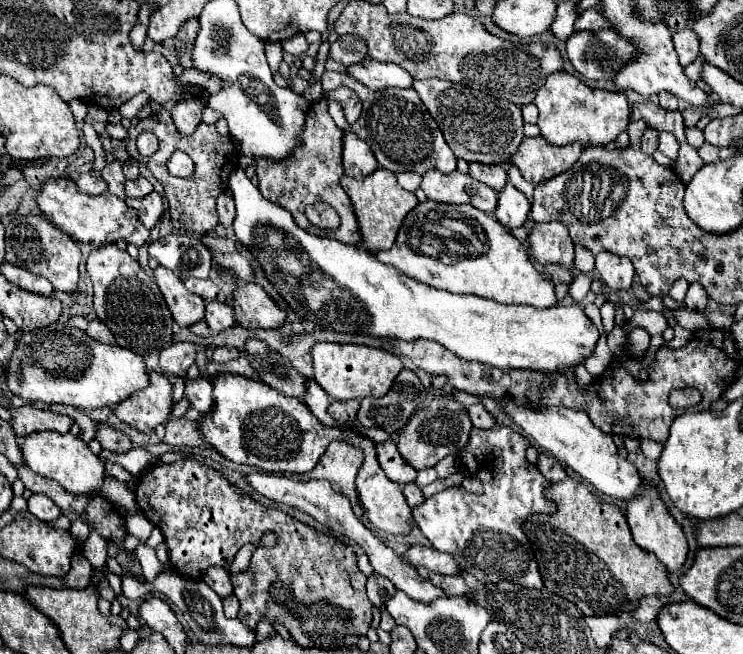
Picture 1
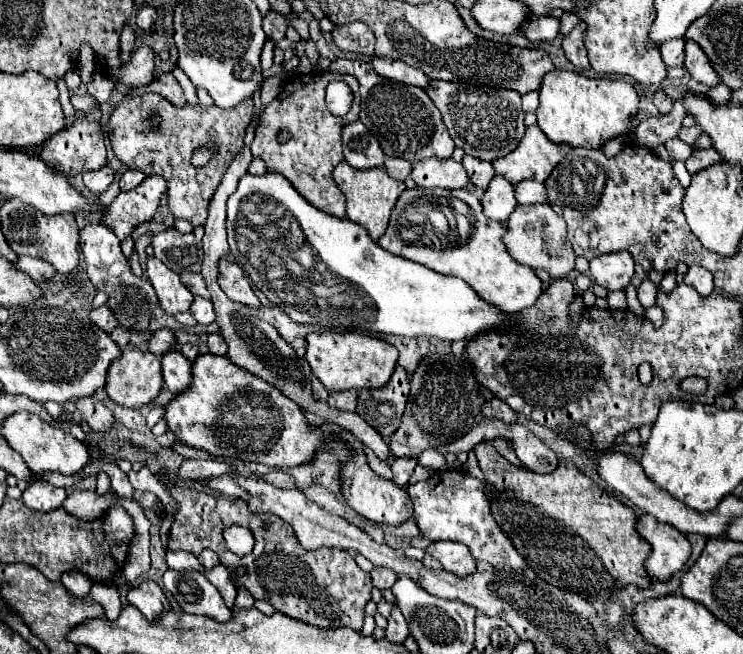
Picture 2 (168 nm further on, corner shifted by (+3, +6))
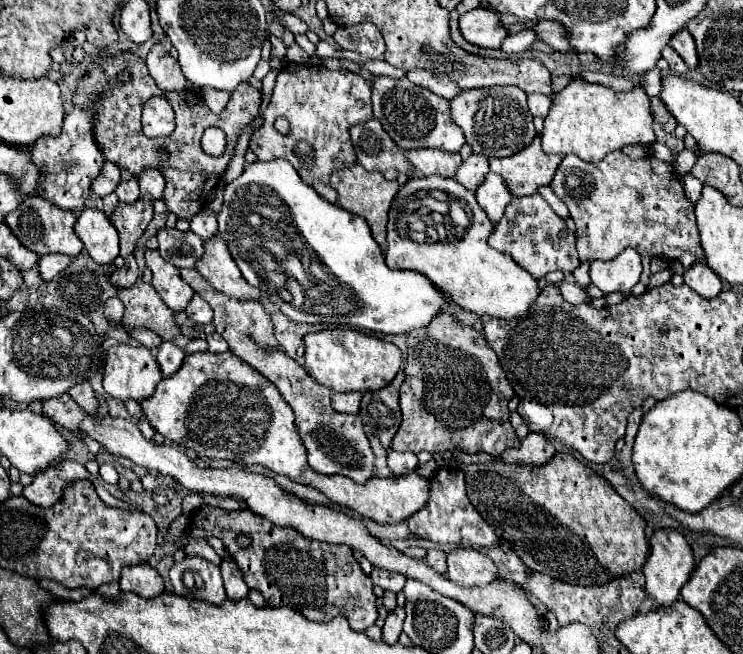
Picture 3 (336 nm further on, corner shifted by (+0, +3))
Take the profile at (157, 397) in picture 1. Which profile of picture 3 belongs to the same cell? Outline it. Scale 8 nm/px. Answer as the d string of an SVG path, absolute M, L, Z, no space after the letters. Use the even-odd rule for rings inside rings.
M118 344L108 350L108 358L104 364L104 390L106 394L126 402L130 398L142 402L144 398L150 398L160 384L162 374L160 366L154 358L154 354L146 346L130 346L130 344Z

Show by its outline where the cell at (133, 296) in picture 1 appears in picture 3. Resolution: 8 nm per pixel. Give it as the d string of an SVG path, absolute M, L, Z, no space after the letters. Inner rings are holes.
M86 208L74 230L96 264L112 264L118 258L120 238L104 212Z

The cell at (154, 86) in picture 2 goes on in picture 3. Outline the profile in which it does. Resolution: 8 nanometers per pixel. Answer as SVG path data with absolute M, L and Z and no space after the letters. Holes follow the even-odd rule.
M154 44L148 58L146 58L146 66L150 76L154 78L156 86L164 92L174 90L174 92L182 92L186 86L186 78L178 66L178 62L164 50L162 44Z

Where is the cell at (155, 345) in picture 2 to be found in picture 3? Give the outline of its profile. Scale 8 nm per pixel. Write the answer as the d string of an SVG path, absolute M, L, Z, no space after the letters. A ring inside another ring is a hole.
M134 328L134 330L130 332L130 336L132 336L134 340L138 340L140 344L144 344L146 348L150 348L150 350L158 350L158 346L162 344L162 338L160 338L156 332L148 330L148 328Z

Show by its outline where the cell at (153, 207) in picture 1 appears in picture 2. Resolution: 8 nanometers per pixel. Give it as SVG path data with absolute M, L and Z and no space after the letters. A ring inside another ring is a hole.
M149 175L133 191L125 191L115 197L103 215L103 225L113 229L121 241L131 237L135 227L153 219L165 191L165 179L161 175Z

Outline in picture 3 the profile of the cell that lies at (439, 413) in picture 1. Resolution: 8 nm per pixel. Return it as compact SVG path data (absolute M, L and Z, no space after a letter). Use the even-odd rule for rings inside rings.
M442 314L432 320L432 326L408 334L408 354L406 354L406 380L400 388L400 408L402 424L392 440L396 452L446 452L450 448L462 448L464 452L488 452L500 456L508 448L518 448L520 438L508 420L508 400L514 390L500 370L498 358L484 340L480 332L470 326L462 326L452 314Z

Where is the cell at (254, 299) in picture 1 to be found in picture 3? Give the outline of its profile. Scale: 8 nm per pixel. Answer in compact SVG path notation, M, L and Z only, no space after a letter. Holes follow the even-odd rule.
M220 236L210 238L204 242L204 256L196 264L196 270L222 294L236 298L236 300L260 300L260 290L254 286L248 286L244 282L244 276L240 274L234 258L230 256L230 250L226 242Z

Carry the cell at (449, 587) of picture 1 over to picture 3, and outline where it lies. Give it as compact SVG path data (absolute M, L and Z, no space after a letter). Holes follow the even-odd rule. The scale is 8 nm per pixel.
M428 550L426 562L436 570L436 572L446 572L446 552L444 550Z

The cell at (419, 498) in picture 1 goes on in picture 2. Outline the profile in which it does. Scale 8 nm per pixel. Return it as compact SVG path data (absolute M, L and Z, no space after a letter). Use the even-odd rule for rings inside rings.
M393 459L391 469L393 469L393 483L405 487L413 469L417 465L417 459Z

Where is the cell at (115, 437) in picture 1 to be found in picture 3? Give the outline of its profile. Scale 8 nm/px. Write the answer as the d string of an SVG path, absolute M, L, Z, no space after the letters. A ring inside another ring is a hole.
M84 382L84 386L74 386L70 392L68 392L82 408L86 414L92 414L96 416L98 414L98 408L100 408L100 402L96 398L96 392L92 390L92 386L88 382Z

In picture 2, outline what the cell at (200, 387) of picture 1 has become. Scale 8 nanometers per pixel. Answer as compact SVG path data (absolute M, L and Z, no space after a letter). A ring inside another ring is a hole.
M169 351L161 357L163 379L171 393L181 393L191 383L191 361L187 361L179 351Z

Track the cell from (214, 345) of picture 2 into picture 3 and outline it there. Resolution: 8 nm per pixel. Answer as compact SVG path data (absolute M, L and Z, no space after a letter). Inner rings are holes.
M214 332L214 334L208 334L206 340L208 340L208 346L210 346L210 352L214 352L214 354L228 350L226 340L224 340L220 334L216 334L216 332Z

